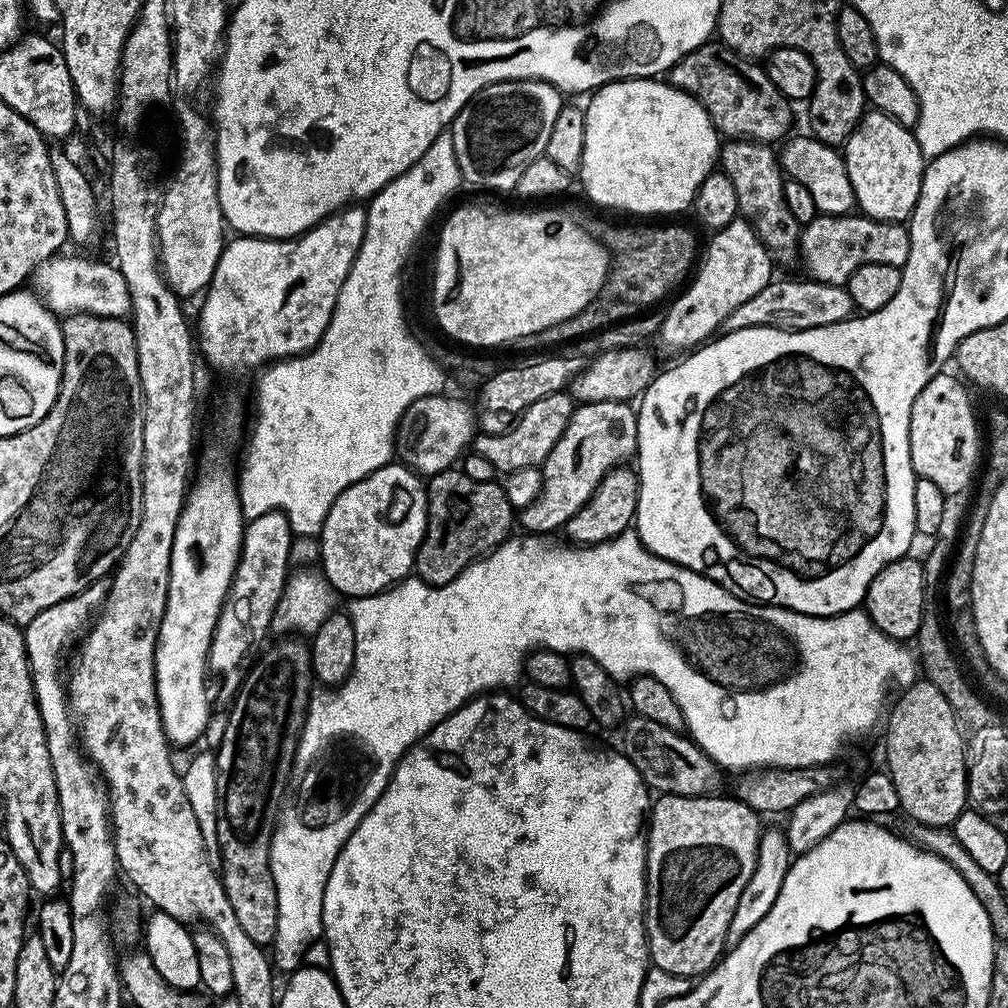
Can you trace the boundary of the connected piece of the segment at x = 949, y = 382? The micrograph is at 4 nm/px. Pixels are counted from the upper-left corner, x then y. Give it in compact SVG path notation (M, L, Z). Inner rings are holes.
M933 375L922 394L918 394L910 414L912 469L919 479L934 482L949 497L967 490L982 460L982 432L976 429L976 416L972 413L972 400L963 388L965 385L957 380L952 376Z

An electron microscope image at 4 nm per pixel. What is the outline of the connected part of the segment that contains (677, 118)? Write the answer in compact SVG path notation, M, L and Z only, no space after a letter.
M660 78L615 80L603 84L587 97L586 146L578 180L584 183L584 192L604 208L617 208L620 212L633 212L636 216L672 216L675 212L688 212L698 186L717 167L721 137L712 119L706 114L695 96Z

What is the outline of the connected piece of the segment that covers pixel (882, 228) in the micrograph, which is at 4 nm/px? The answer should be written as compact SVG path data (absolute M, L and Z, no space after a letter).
M817 214L800 230L799 263L804 263L805 273L818 282L847 285L858 266L881 264L903 269L906 258L910 258L910 234L907 223L899 220L874 220L863 214Z

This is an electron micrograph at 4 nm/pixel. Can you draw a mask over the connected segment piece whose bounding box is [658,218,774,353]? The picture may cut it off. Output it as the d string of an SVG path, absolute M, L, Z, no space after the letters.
M731 220L725 228L715 229L711 236L712 241L705 252L703 249L702 259L691 277L692 285L690 280L687 287L675 297L677 300L669 306L668 312L663 313L664 321L658 333L658 341L668 352L695 350L713 339L723 329L726 317L734 314L734 310L738 310L742 302L754 298L758 290L765 288L774 279L774 265L770 254L747 220Z

